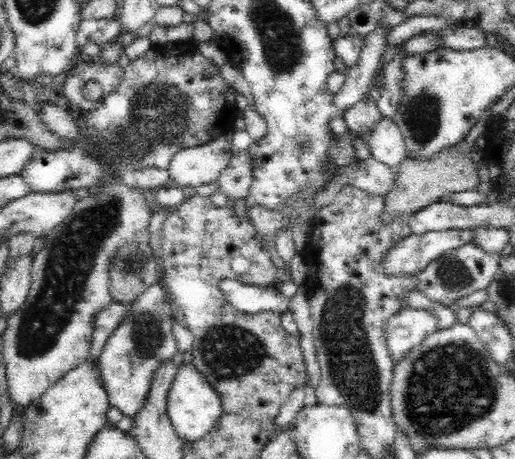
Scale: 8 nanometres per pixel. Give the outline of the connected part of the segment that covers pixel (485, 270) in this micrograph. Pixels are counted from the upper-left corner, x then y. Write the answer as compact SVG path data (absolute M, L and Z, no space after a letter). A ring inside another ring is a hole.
M471 242L457 248L457 250L445 253L439 259L433 260L433 262L429 262L423 270L415 275L419 279L419 291L425 294L427 298L451 309L451 306L459 298L469 296L472 292L482 288L487 289L489 283L495 280L498 270L496 257Z

